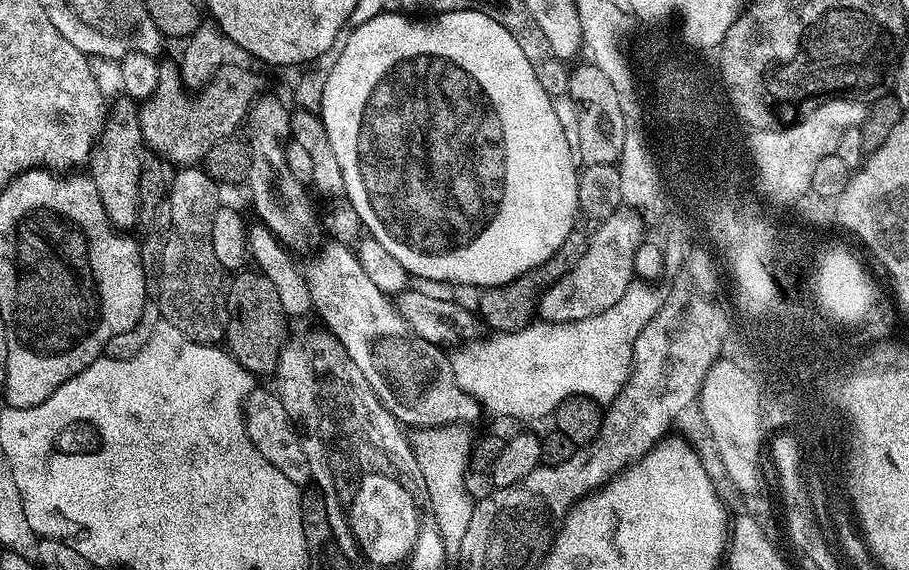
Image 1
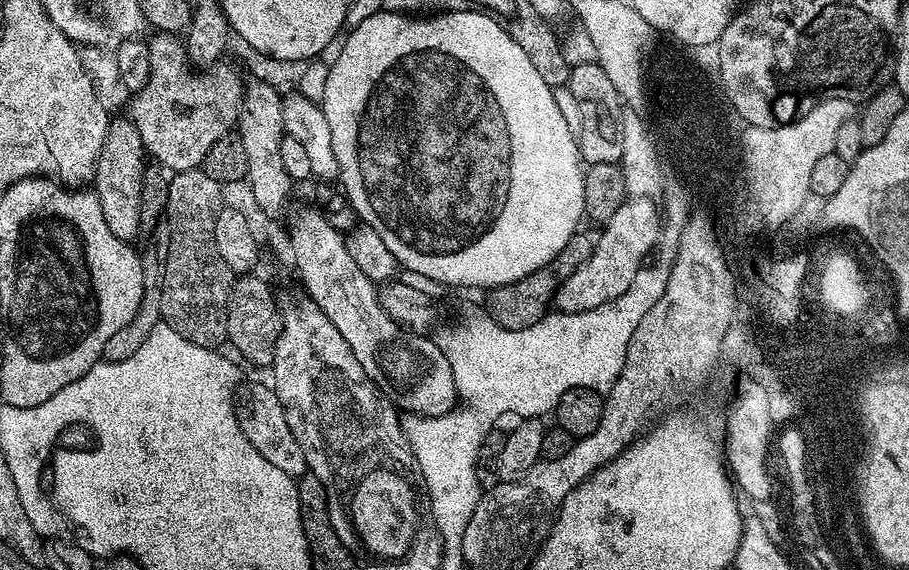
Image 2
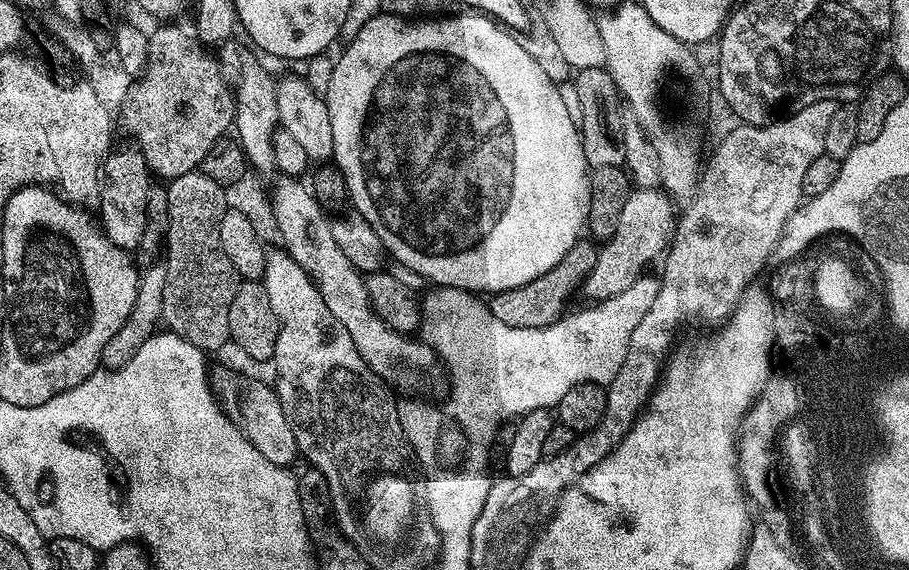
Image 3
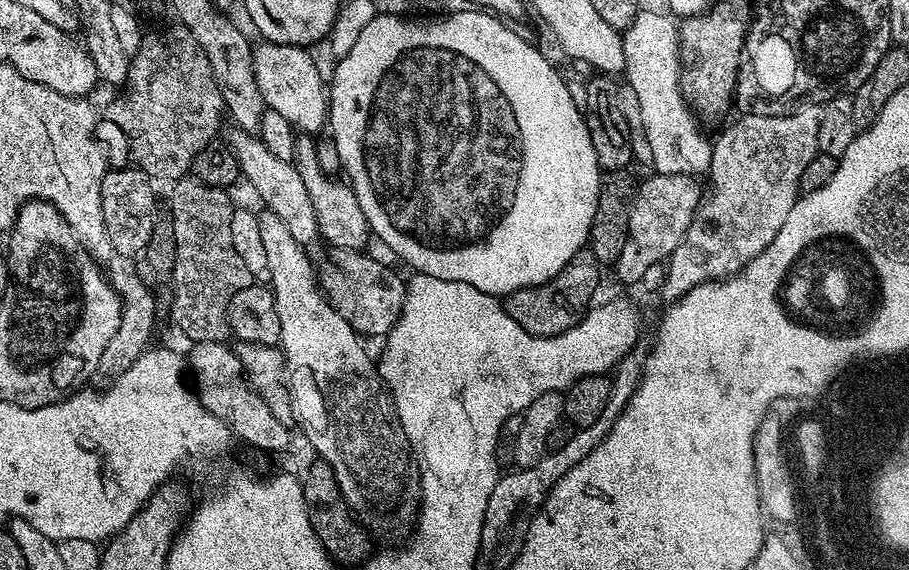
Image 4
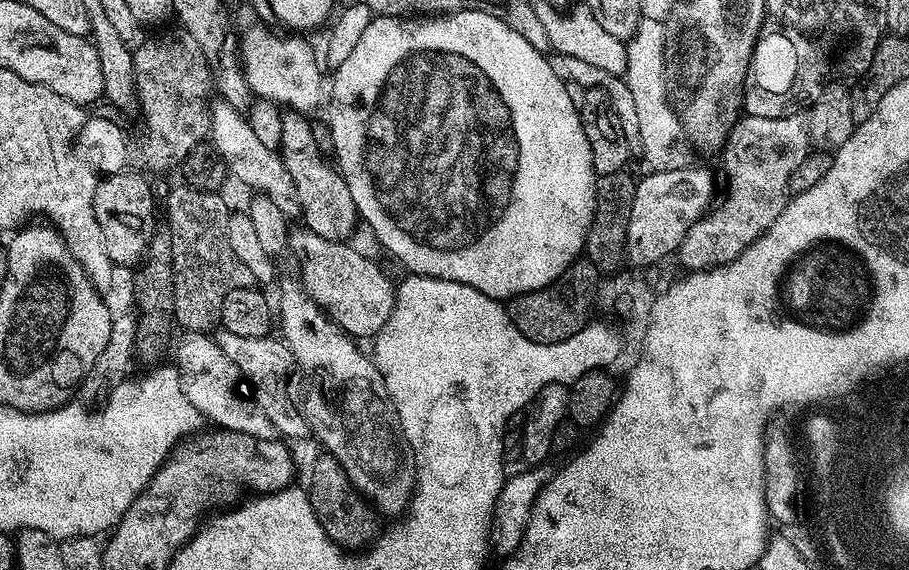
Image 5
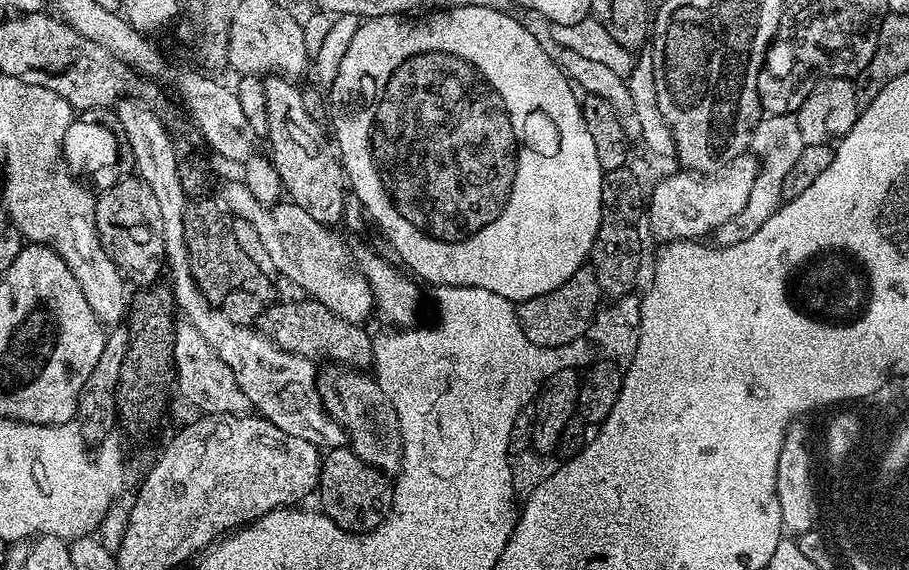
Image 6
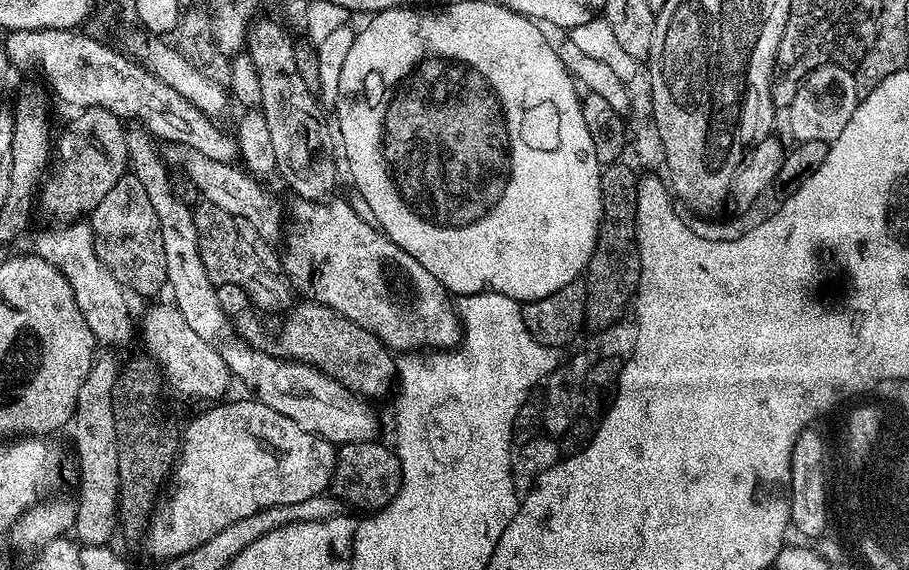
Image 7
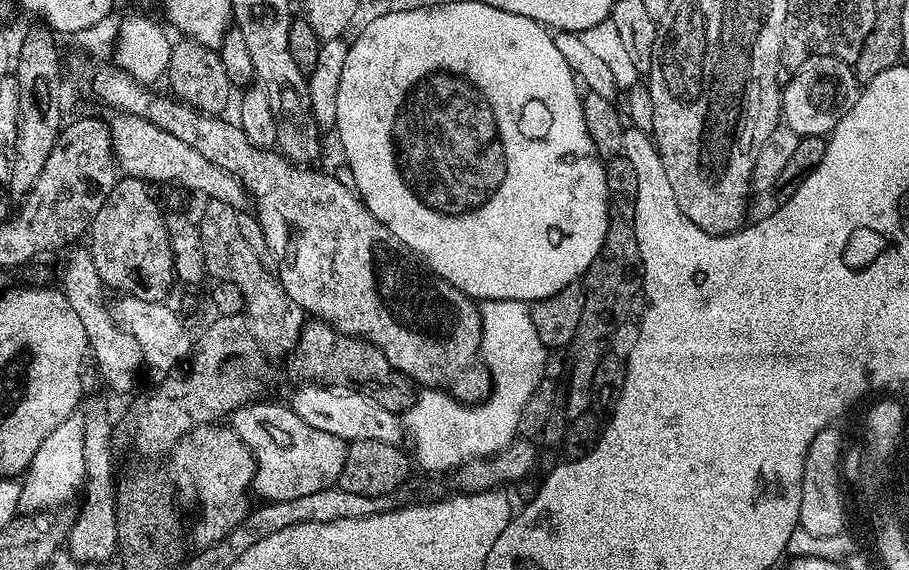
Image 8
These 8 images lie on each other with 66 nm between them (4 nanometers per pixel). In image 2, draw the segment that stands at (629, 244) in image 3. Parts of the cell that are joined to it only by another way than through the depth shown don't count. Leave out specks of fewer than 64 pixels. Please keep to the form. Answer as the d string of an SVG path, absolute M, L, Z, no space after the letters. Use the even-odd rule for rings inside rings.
M647 196L625 199L624 204L618 206L618 214L614 214L614 218L603 225L601 232L604 233L600 237L595 237L588 261L564 280L556 292L554 304L561 313L589 312L626 294L630 282L634 282L647 261L644 259L647 258L648 251L662 237L662 216L658 211L657 201Z

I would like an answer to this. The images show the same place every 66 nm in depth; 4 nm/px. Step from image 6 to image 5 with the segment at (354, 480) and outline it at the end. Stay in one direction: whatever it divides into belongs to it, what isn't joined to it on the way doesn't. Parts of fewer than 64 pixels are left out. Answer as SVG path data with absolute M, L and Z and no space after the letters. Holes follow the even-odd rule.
M320 454L320 457L313 462L312 473L308 476L308 484L306 483L306 491L310 506L315 510L326 534L341 548L360 550L371 545L372 541L380 535L382 523L380 524L381 517L377 509L369 506L363 499L356 500L358 496L351 481L348 480L348 471L333 456Z

